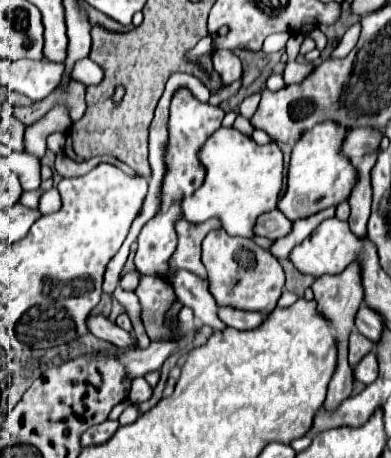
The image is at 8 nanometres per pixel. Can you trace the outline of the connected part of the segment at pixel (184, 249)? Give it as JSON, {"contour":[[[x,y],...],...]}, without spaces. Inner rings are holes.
{"contour":[[[181,219],[177,223],[177,235],[179,235],[179,245],[177,251],[171,257],[171,267],[173,271],[177,269],[187,269],[191,273],[197,273],[199,277],[207,279],[205,267],[201,263],[201,241],[205,239],[205,235],[213,229],[221,229],[219,219],[209,219],[205,223],[193,225],[185,219]]]}

